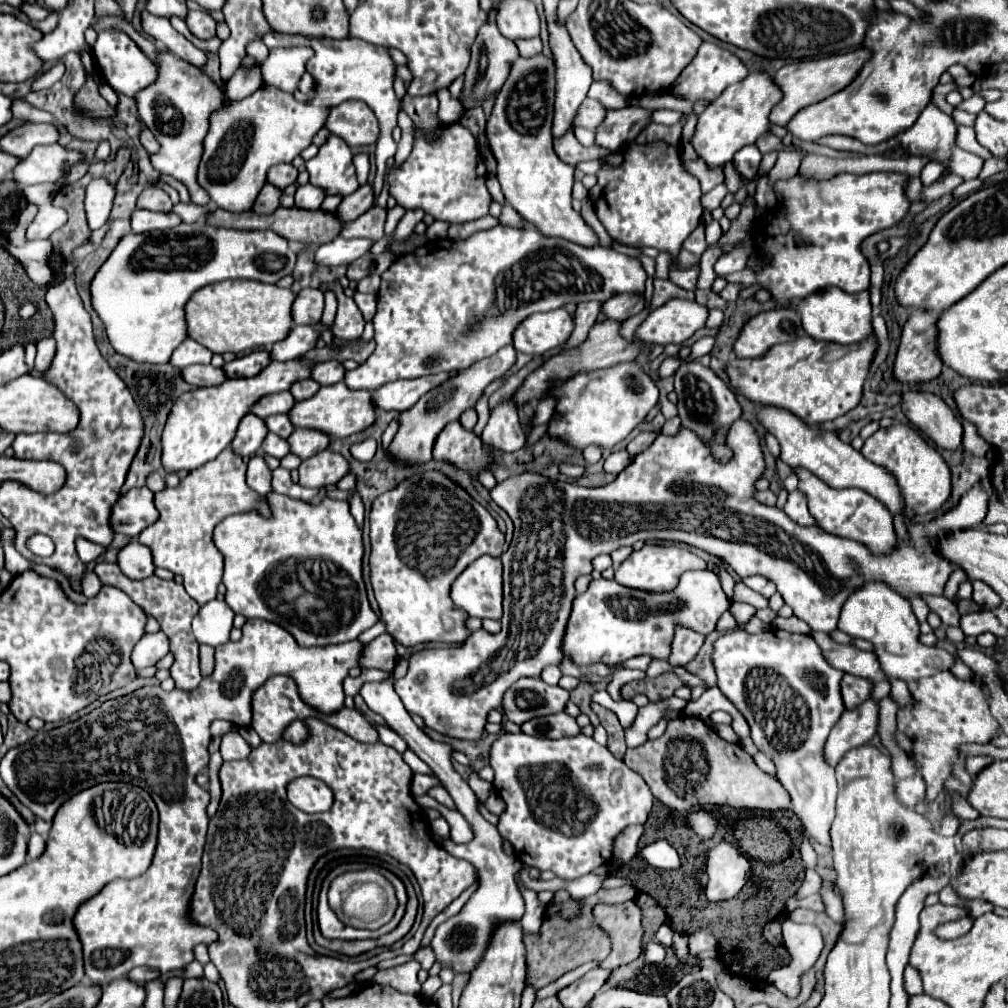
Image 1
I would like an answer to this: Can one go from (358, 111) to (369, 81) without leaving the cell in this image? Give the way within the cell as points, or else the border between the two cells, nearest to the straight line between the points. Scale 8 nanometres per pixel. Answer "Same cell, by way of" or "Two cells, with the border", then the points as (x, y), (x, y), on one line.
Two cells, with the border (329, 111), (347, 101), (365, 102), (372, 109), (376, 118), (378, 118), (380, 133), (376, 145)

